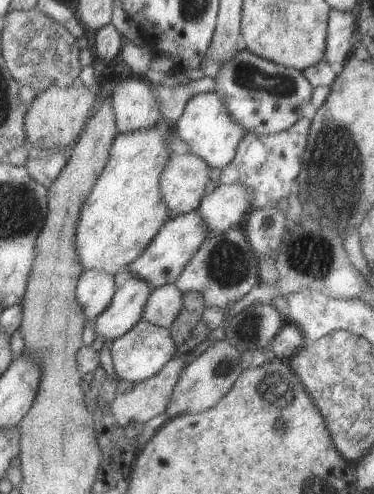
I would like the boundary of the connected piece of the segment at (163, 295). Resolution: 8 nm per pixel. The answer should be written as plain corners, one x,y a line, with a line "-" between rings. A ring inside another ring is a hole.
175,284
157,286
151,290
144,305
142,319
153,325
168,328
182,308
182,293

